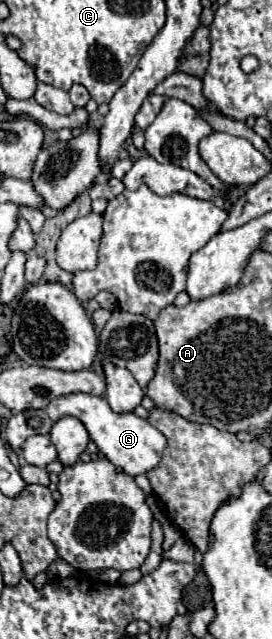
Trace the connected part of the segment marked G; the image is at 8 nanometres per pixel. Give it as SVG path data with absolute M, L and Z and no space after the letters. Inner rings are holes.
M77 393L77 395L53 399L45 407L45 413L51 417L51 421L61 419L63 415L77 417L89 431L89 437L97 445L97 449L117 467L117 471L127 473L129 477L147 475L149 471L157 469L163 461L163 453L167 449L165 435L161 435L161 431L157 431L149 421L139 419L135 413L125 413L125 415L113 413L109 403L101 397Z

